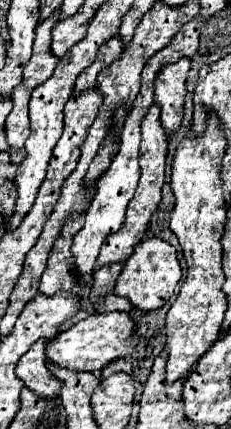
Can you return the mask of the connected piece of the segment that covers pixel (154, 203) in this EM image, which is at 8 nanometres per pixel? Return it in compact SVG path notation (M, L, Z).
M152 104L152 108L148 110L148 114L144 116L142 120L142 144L140 144L140 182L138 182L138 188L136 188L136 194L134 198L130 200L128 204L128 212L126 212L126 220L124 220L124 226L110 234L102 248L100 248L100 254L96 258L96 266L94 270L102 268L104 264L114 264L114 262L126 262L132 252L134 252L134 246L138 242L142 242L144 234L146 234L146 228L148 228L148 222L150 222L150 216L156 212L160 200L162 200L162 184L164 184L164 170L166 170L166 154L168 154L168 138L160 126L160 110L156 104Z

